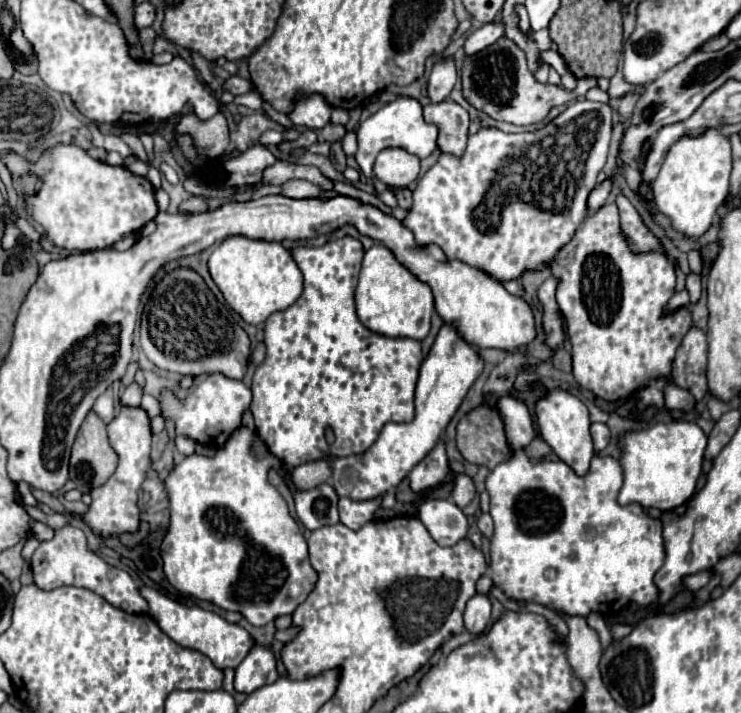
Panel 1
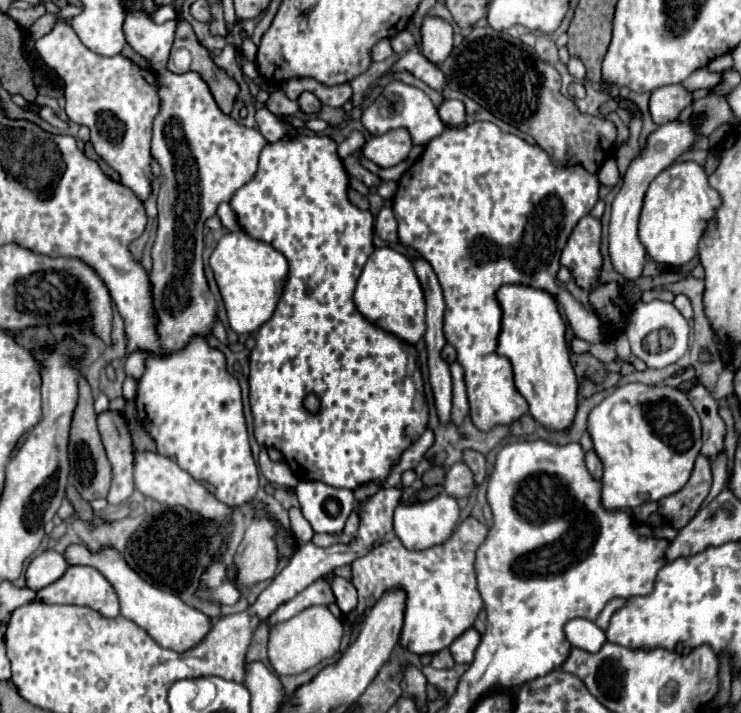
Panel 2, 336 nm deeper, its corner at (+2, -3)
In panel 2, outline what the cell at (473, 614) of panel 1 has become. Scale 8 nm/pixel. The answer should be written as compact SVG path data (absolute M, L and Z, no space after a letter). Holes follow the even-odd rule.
M468 628L462 636L458 636L452 644L450 644L450 652L454 656L454 660L458 664L472 664L474 660L474 652L480 644L480 632L476 628Z

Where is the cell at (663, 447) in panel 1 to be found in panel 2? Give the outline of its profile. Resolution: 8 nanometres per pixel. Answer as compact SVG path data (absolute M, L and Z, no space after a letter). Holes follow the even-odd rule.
M626 384L614 394L604 398L588 416L588 432L594 442L594 450L604 464L602 476L602 504L608 510L636 508L646 500L660 500L684 488L688 482L694 460L700 454L700 418L692 408L688 396L670 386L646 386Z

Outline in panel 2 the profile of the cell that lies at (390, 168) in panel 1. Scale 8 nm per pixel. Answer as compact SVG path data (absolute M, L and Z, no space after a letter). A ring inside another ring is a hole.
M402 128L402 130L390 130L382 136L370 138L364 148L362 154L372 160L374 164L378 164L380 168L392 168L400 162L404 162L408 158L412 150L412 142L410 142L410 134Z

